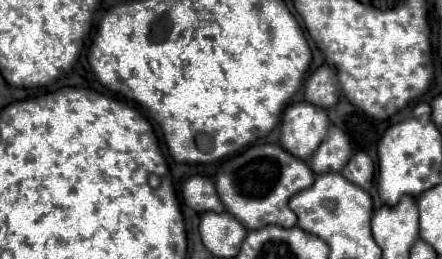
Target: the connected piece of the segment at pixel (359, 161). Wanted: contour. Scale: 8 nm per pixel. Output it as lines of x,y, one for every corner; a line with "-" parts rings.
365,152
353,154
353,158
351,158
351,160
347,162
347,166
341,170
341,174
343,174
349,182
353,182
353,184
357,184
357,186
361,186
361,188
365,188
365,190
371,188
373,172
375,172
373,160
371,160

